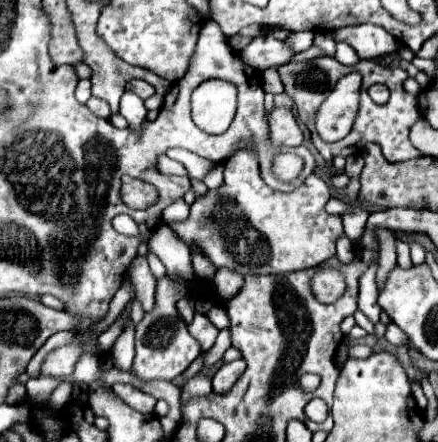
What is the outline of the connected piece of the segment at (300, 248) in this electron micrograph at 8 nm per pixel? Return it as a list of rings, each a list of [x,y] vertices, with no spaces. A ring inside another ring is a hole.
[[[244,148],[244,150],[238,150],[226,162],[222,188],[212,190],[204,198],[196,200],[190,208],[190,216],[184,222],[172,224],[172,230],[182,240],[186,240],[188,246],[192,244],[200,246],[216,268],[230,266],[238,270],[242,276],[246,274],[286,274],[294,270],[314,268],[336,254],[336,236],[342,236],[344,230],[342,230],[340,216],[330,216],[324,210],[328,198],[330,198],[330,188],[318,174],[310,174],[310,178],[298,190],[290,194],[270,190],[260,178],[254,150]]]

